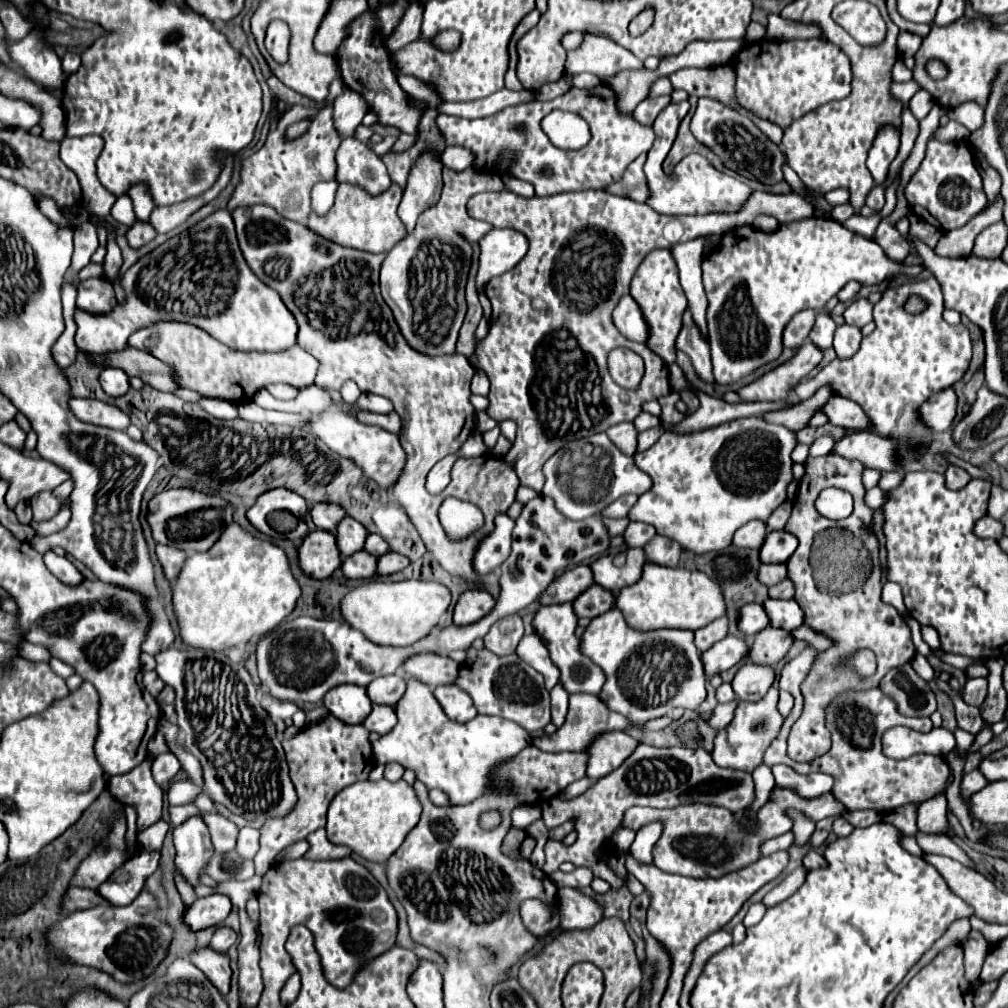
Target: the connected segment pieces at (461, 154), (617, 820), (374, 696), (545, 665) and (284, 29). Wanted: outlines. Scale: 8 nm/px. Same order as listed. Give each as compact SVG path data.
M446 147L442 153L442 163L454 171L464 171L472 167L474 159L474 153L466 147Z
M638 745L634 753L624 761L618 769L608 773L606 777L598 779L584 795L576 799L560 799L552 797L544 801L542 819L547 828L555 828L566 821L574 821L577 839L574 845L564 845L562 841L549 839L544 847L546 863L544 873L552 875L564 861L574 863L576 867L588 867L594 877L600 877L610 883L612 889L620 889L626 885L626 877L620 877L608 865L610 857L616 853L612 845L612 835L616 829L622 827L622 817L630 807L678 807L686 803L712 803L726 807L730 811L748 809L754 801L754 781L750 773L740 773L734 769L720 769L708 751L702 747L688 749L688 747L650 747Z
M386 675L372 681L372 685L368 685L366 689L372 703L380 703L380 705L384 703L384 705L394 707L406 691L406 679L400 675Z
M524 635L518 649L516 649L518 657L522 661L526 661L528 665L532 665L538 673L544 675L544 681L546 681L546 689L550 691L558 679L560 679L560 671L558 667L550 661L550 655L548 655L548 649L546 645L542 643L542 639L538 635Z
M281 20L272 21L266 31L265 47L274 60L285 63L288 59L289 28Z

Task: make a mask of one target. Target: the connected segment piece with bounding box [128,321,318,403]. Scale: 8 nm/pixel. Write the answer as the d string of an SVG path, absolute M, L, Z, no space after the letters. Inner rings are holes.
M156 321L154 325L132 333L128 337L128 345L148 351L162 361L168 361L176 369L176 377L180 377L180 387L194 389L204 397L230 399L236 403L244 399L248 401L258 389L268 383L288 383L296 389L310 387L314 385L318 371L318 361L298 345L278 353L242 353L222 345L204 329L180 321Z

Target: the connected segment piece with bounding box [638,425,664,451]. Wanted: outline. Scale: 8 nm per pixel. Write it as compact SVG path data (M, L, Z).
M658 425L658 427L652 427L652 429L646 429L646 431L642 431L640 435L638 435L638 451L644 451L644 449L648 449L648 447L652 447L656 441L658 441L658 437L664 433L664 429Z

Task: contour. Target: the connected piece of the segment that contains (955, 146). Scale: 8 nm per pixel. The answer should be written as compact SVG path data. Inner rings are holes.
M930 139L920 169L906 185L906 199L914 215L922 217L924 221L942 231L958 229L966 225L974 215L978 215L986 205L986 197L982 191L982 177L976 169L970 145L966 141L942 143Z

